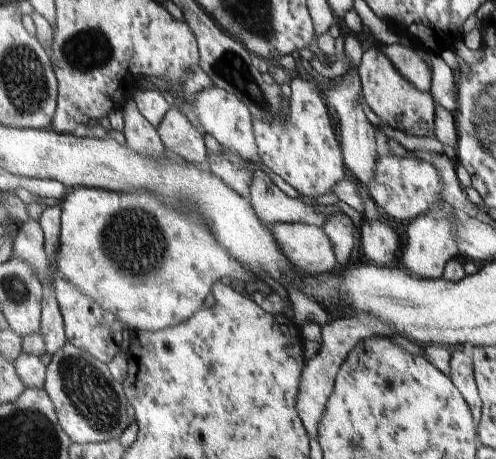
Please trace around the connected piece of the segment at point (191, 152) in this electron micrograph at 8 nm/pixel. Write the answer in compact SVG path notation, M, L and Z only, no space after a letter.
M173 106L158 130L174 157L183 159L187 164L208 160L204 133L198 130L184 109Z

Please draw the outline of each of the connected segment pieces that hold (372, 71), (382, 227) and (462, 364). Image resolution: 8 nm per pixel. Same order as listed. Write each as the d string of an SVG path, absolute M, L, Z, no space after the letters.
M377 46L364 53L358 68L364 89L364 100L379 120L405 135L434 137L434 100L428 92L420 92L405 80L380 52Z
M363 219L362 225L360 226L360 250L361 258L367 260L369 263L375 264L375 266L393 266L391 261L395 259L395 252L399 247L397 242L397 234L395 230L385 222L385 220L377 219Z
M453 351L449 359L449 380L461 393L473 416L473 424L478 426L480 418L480 398L473 376L473 360L463 352Z

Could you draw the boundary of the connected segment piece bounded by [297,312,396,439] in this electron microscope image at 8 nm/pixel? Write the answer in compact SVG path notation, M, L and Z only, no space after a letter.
M351 313L345 317L339 317L322 326L323 344L319 348L316 357L307 359L305 370L303 370L303 380L301 380L301 390L297 404L299 416L302 418L303 425L307 429L311 438L319 438L319 426L323 420L323 414L327 410L327 403L333 394L336 378L343 366L349 353L361 342L369 337L391 337L396 333L391 326L377 322L375 316L371 314Z

